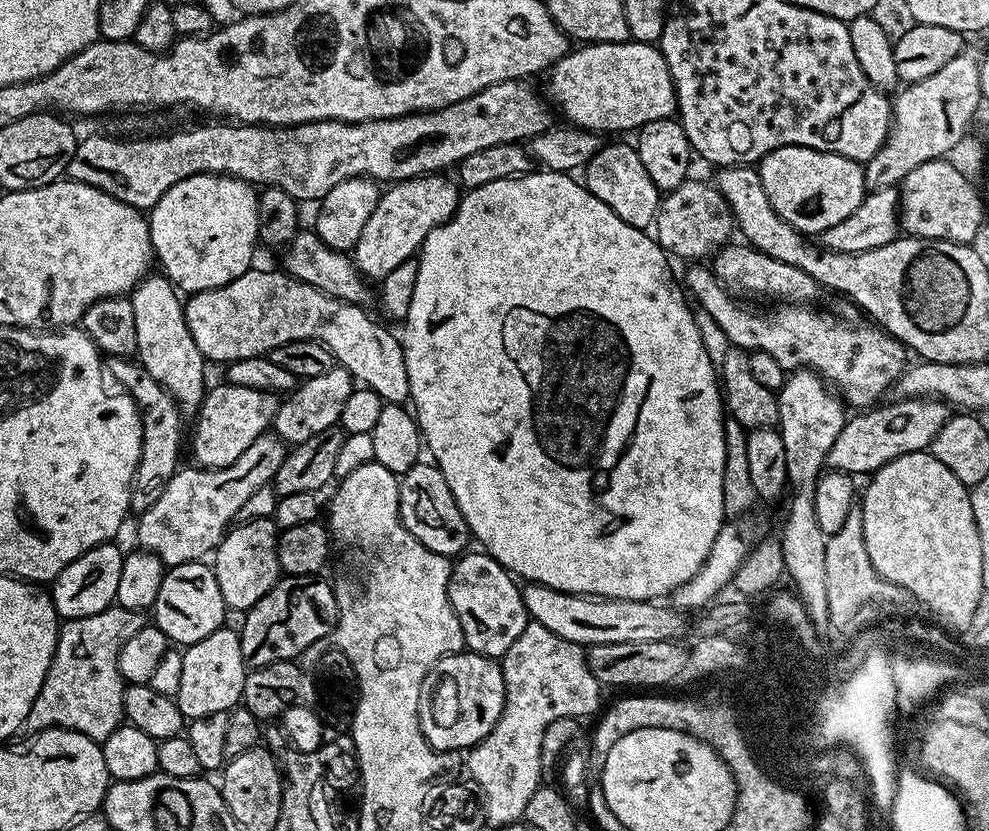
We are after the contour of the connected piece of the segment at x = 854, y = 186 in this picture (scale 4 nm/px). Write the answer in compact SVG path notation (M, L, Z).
M782 146L759 161L758 171L762 190L766 190L766 198L770 198L770 206L774 206L778 218L805 234L821 234L844 218L850 218L866 195L864 164L842 154Z

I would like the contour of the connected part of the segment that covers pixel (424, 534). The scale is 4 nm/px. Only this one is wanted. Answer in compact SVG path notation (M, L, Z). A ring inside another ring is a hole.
M416 463L399 477L400 520L426 550L449 558L459 557L469 547L468 524L462 518L462 510L458 510L458 502L454 502L454 494L450 494L450 486L446 486L446 478L442 478L442 470L435 463L424 463Z

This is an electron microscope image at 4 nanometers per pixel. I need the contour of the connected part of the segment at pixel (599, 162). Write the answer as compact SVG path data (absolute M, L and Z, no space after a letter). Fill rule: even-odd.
M605 143L590 158L587 168L582 172L583 183L592 191L594 198L606 202L622 222L630 222L630 226L645 230L653 227L656 211L660 208L662 193L650 182L650 174L646 174L646 166L642 166L642 158L638 158L635 147L628 144Z

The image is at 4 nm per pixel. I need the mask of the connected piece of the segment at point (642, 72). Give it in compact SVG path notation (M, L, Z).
M627 40L622 43L594 43L581 45L578 50L571 49L569 53L554 64L549 71L549 97L560 106L565 116L575 127L584 128L590 132L632 132L652 121L671 119L676 107L676 91L670 78L669 67L665 56L657 45Z

